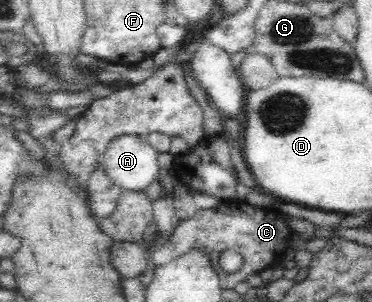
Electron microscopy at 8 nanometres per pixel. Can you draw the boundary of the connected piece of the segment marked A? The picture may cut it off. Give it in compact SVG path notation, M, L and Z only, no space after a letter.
M122 135L110 143L102 164L115 186L143 192L154 181L159 181L160 166L156 154L145 136Z

